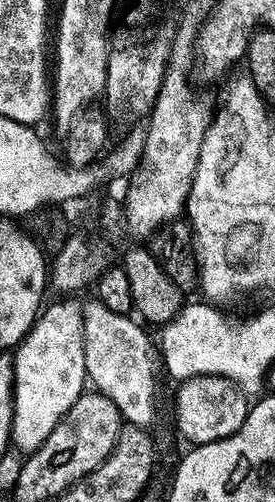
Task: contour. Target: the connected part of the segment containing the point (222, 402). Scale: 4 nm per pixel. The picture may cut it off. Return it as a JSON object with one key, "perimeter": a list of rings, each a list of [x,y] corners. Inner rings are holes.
{"perimeter":[[[189,378],[180,381],[178,386],[179,391],[175,394],[175,426],[187,444],[200,446],[228,438],[233,436],[233,432],[237,432],[237,428],[241,428],[241,424],[245,424],[245,416],[249,409],[248,395],[227,378]]]}

